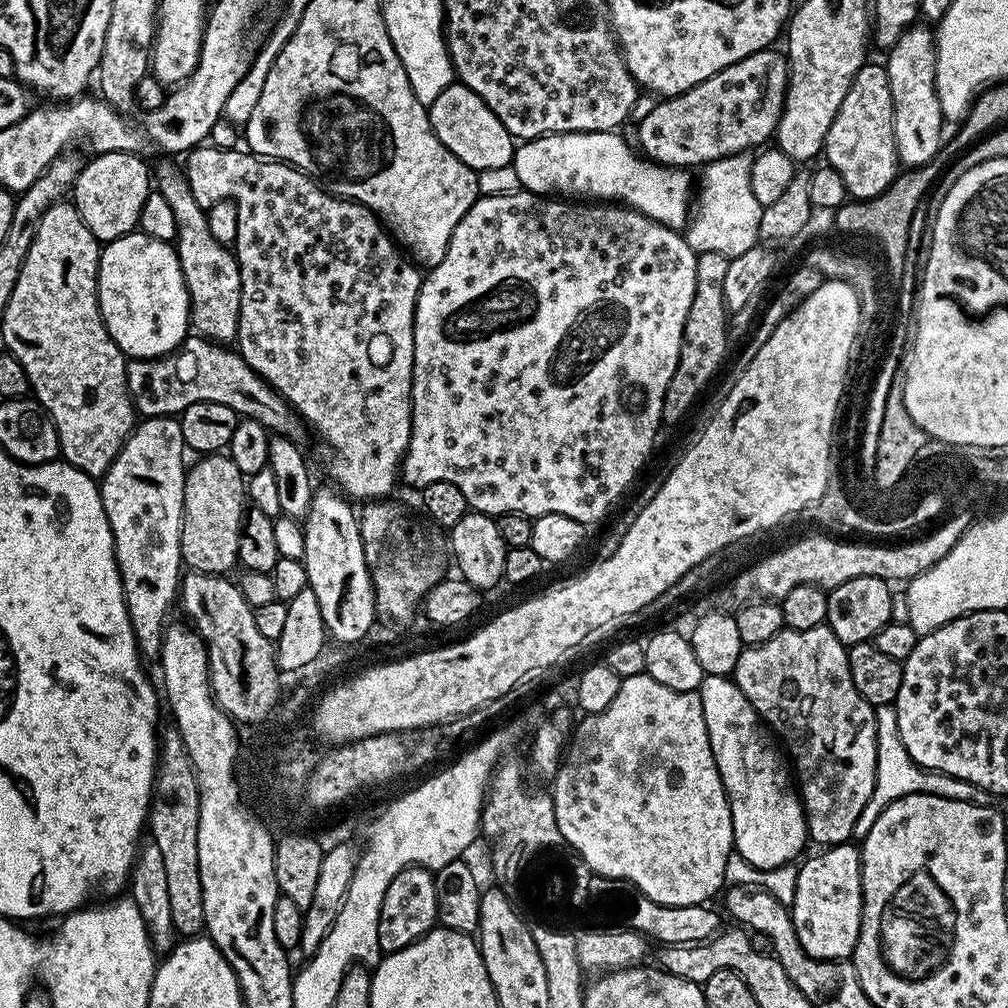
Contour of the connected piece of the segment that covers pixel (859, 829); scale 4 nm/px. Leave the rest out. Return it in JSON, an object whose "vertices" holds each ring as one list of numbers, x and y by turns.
{"vertices":[[882,704,876,708,876,781,874,782,874,794,870,794,870,802,866,802,866,810,858,814,858,822,854,826,854,837,863,838,878,822,878,814,890,806,890,802,898,802,898,798,918,794,919,792,929,792,935,796,945,796,951,800,970,800,972,805,986,805,995,807,998,798,992,792,974,789,972,785,965,784,964,781,947,776,941,772,930,772,915,764,906,750,902,746,902,734,898,734,898,714,895,707,890,704]]}

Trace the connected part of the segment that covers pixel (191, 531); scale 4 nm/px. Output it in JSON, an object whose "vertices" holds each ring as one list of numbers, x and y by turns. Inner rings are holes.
{"vertices":[[204,454,184,477,180,558,185,569,222,576,237,567,238,536,246,509,246,477,227,454]]}

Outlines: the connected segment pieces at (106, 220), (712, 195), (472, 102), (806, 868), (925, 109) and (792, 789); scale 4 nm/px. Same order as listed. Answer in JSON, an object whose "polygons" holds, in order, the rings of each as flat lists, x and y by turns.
{"polygons":[[[102,152,91,157,78,174,70,189,71,203,75,204,82,222,97,240,107,242,137,231,142,202,150,191,150,168,134,152]],[[741,154,703,165,704,177,698,180,694,215,686,225,686,239,693,252,717,252,731,258,757,247,762,207,751,190,752,163,747,155]],[[453,82,438,94,438,98,434,98,432,104,427,105,427,110,432,133,442,142,442,146,446,146,450,154,477,173,506,168,513,163,517,150,514,137,508,133,506,126,502,126,502,122,498,122,494,110,490,110,490,106,474,94,474,90]],[[855,843,833,844,812,856,796,873,794,902,790,906,794,930,802,950,815,960,846,960,852,955,860,933,864,909,860,850]],[[920,22,913,24,900,35,895,46,886,52,896,158,905,169,929,164,942,151,942,141,945,139,946,121,936,89,936,37,931,27,923,26,928,27]],[[705,676,698,691,711,752,730,806,735,855,746,858,755,868,793,863,804,844,809,843,808,823,789,761,777,737,750,706,746,694,738,690,735,679]]]}

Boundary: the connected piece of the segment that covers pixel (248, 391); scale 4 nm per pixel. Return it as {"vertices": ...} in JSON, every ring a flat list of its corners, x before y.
{"vertices":[[192,334,167,356,156,356,152,360,129,359,127,365,128,395,141,417,179,417,181,412,194,406,194,402,222,402,222,406,230,406,237,417,256,420,263,428,287,440,303,441,304,419,231,347]]}

